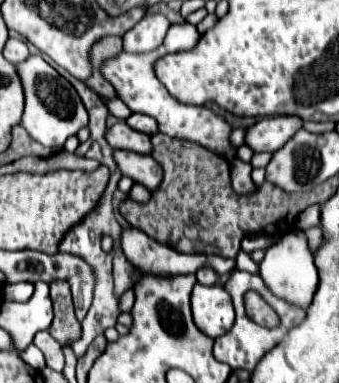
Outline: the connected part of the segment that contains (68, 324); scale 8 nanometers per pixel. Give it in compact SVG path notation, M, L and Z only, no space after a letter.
M52 281L50 283L50 299L54 303L54 321L48 327L50 335L62 343L64 347L68 343L74 343L82 335L80 321L76 319L72 311L72 295L70 295L70 283L68 281Z

